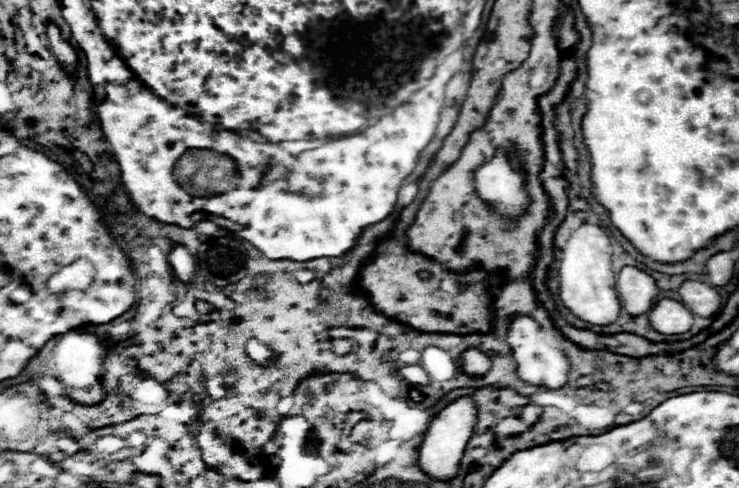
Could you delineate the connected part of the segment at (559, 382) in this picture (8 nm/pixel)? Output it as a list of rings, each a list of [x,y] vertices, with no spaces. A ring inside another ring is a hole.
[[[518,316],[512,320],[510,328],[508,328],[508,344],[514,352],[514,360],[518,362],[518,376],[534,386],[546,386],[546,388],[562,388],[568,380],[568,368],[570,362],[564,356],[562,350],[552,348],[544,342],[542,334],[538,334],[538,324],[528,318],[528,316]]]

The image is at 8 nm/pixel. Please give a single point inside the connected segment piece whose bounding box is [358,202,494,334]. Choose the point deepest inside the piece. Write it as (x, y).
(406, 286)

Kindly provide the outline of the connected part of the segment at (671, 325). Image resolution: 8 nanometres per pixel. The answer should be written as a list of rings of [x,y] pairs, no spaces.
[[[662,298],[648,310],[652,328],[660,334],[684,334],[692,328],[690,310],[680,310],[680,302],[674,298]]]

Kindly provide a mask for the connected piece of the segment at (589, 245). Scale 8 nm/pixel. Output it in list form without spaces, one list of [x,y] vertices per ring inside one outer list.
[[[594,224],[580,226],[568,240],[564,254],[560,258],[560,282],[558,282],[558,296],[562,304],[580,320],[608,326],[614,324],[620,316],[620,302],[616,292],[616,276],[610,264],[612,244],[608,234]]]

